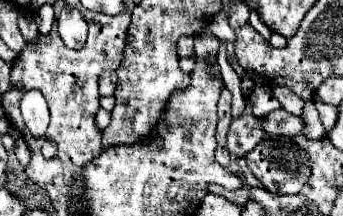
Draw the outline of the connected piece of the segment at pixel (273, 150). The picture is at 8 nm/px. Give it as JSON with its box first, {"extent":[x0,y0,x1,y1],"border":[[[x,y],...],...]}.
{"extent":[247,137,311,195],"border":[[[277,137],[277,139],[263,139],[247,157],[247,167],[259,179],[261,187],[273,195],[291,195],[299,193],[301,187],[309,181],[311,167],[309,155],[305,155],[291,139]]]}

